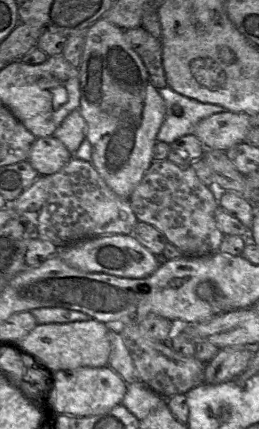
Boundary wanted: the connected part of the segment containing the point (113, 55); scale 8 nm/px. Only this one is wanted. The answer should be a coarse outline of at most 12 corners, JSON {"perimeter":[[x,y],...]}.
{"perimeter":[[124,30],[85,33],[80,107],[91,163],[129,199],[165,101]]}

